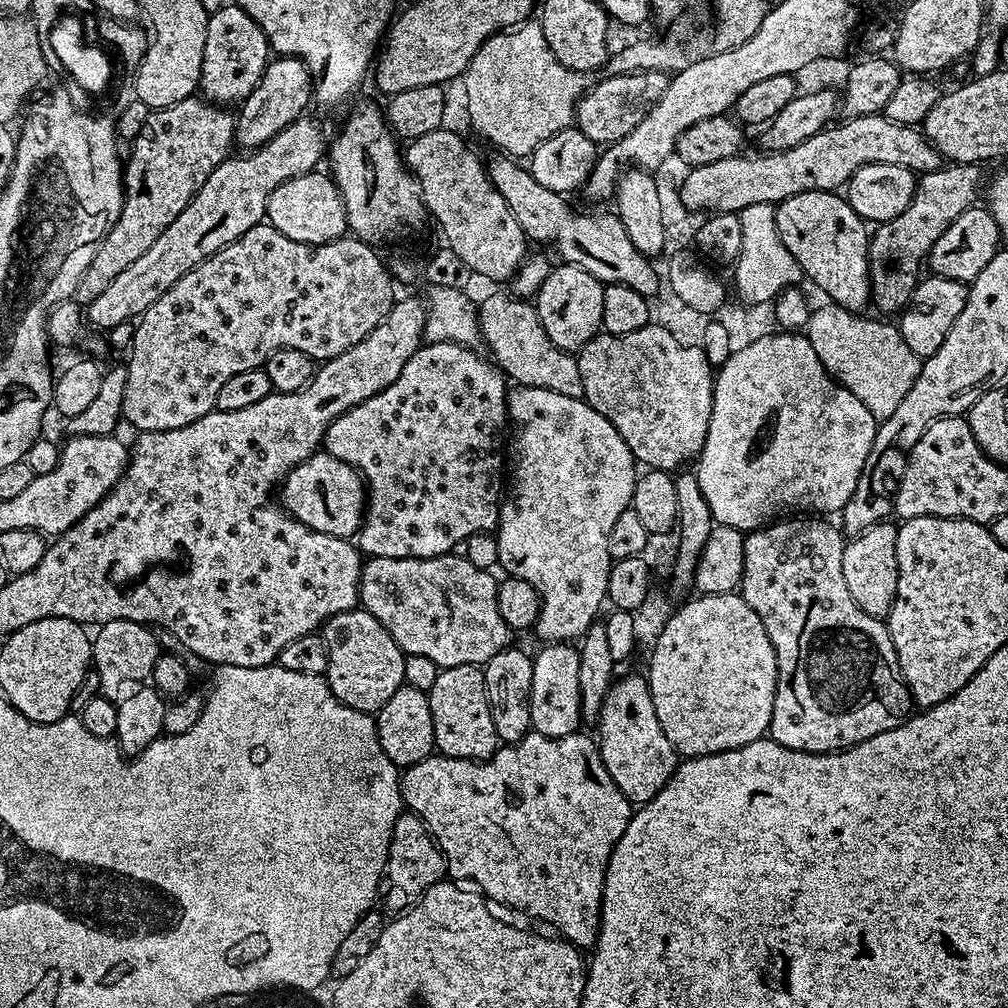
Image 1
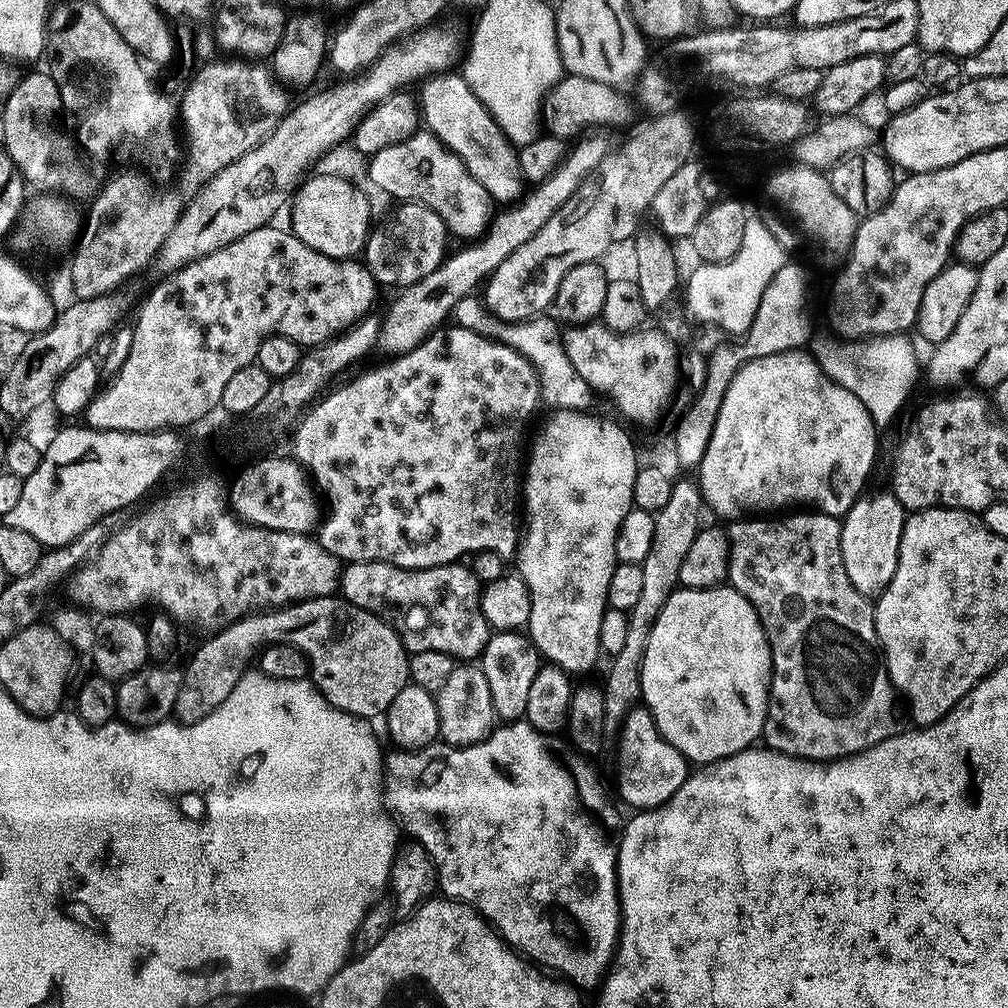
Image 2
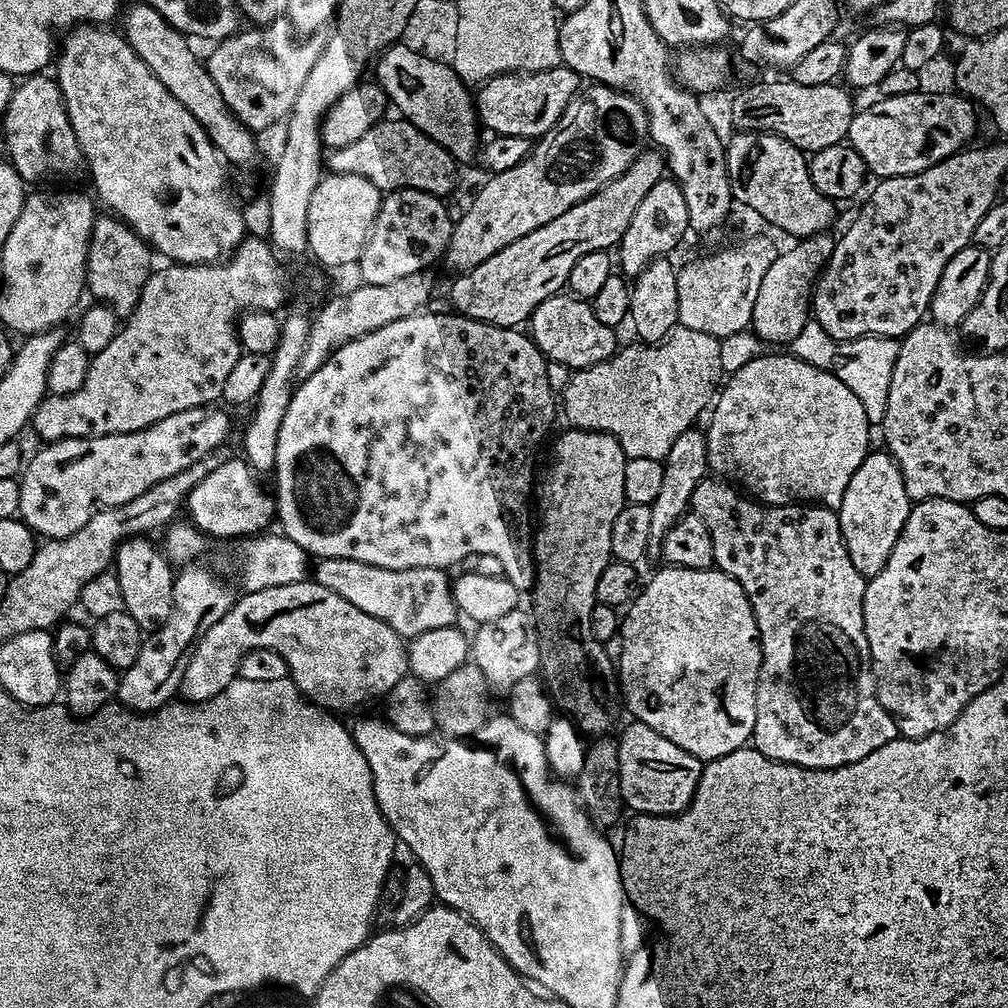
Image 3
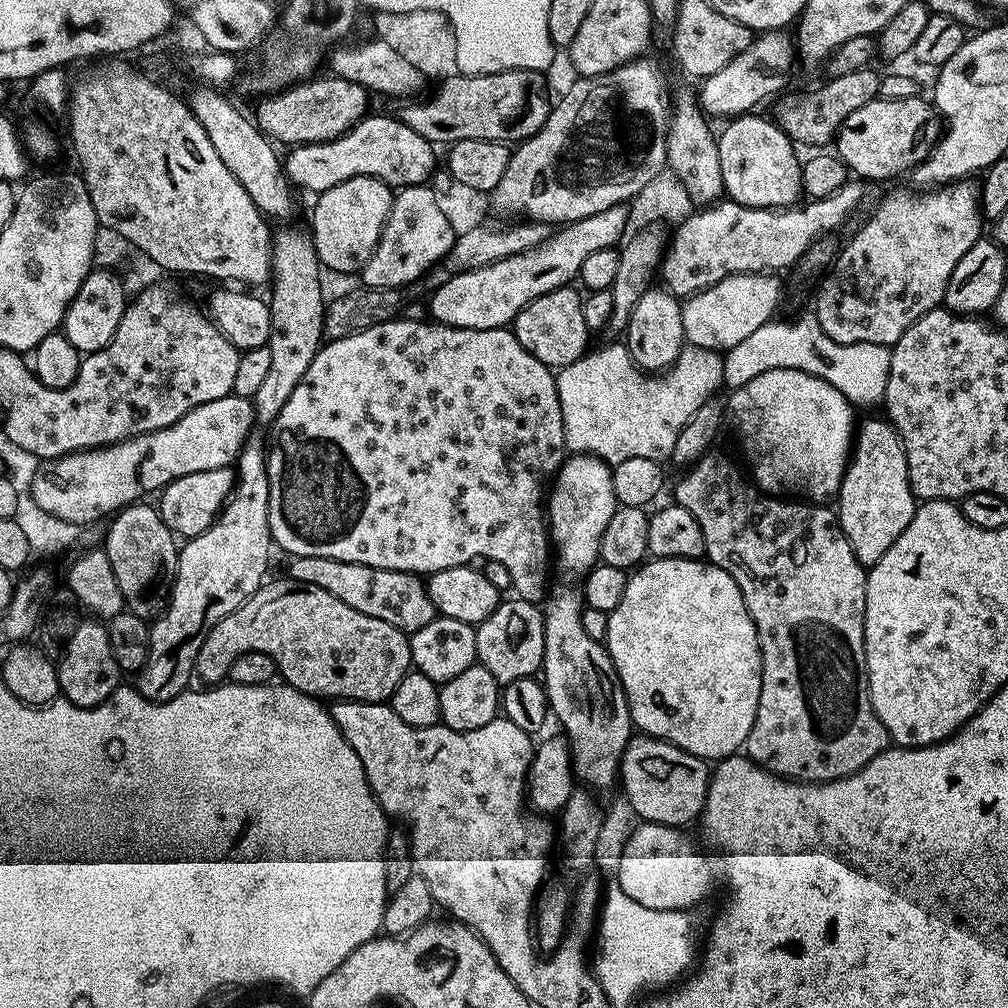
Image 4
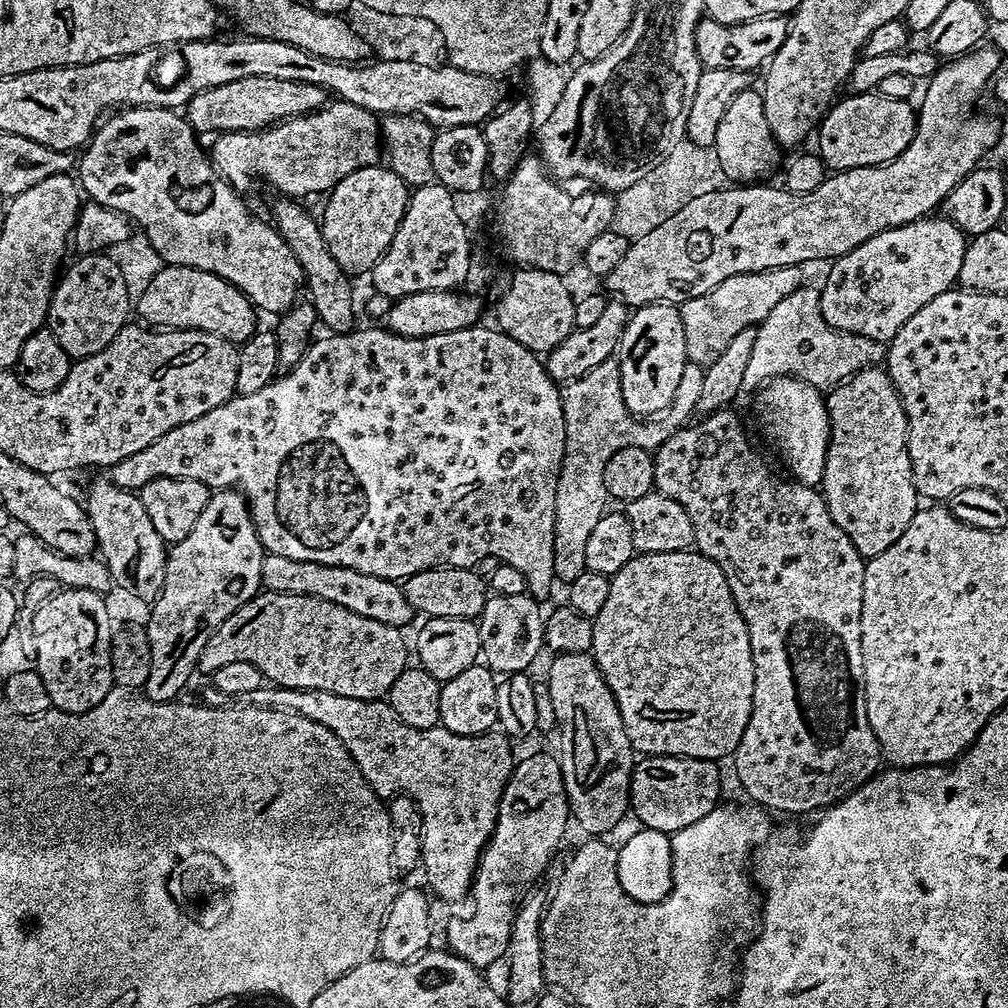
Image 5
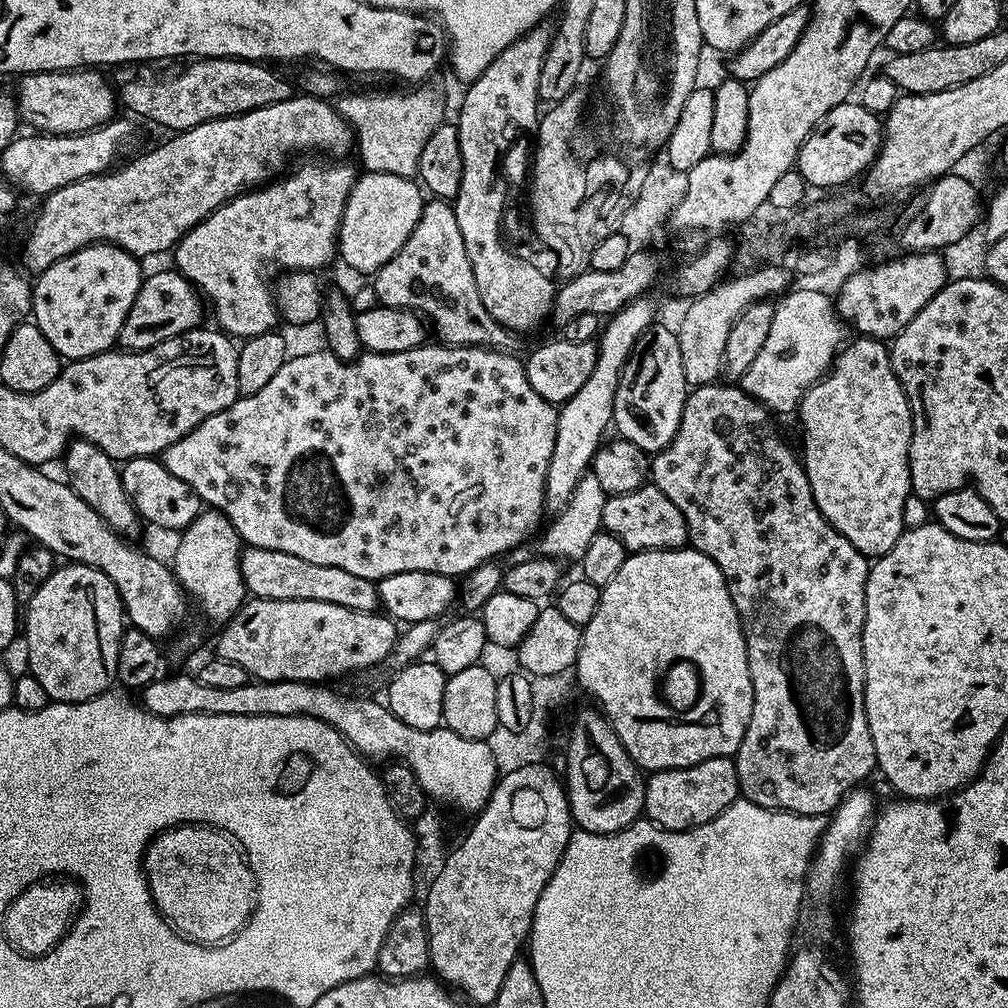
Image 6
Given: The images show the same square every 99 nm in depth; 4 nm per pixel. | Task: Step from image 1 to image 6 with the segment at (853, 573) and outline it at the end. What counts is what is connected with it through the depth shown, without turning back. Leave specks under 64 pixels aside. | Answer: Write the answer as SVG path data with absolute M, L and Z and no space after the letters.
M871 336L852 339L836 353L831 371L821 376L800 400L798 417L800 436L804 439L802 463L820 513L861 554L875 558L885 556L906 530L904 507L910 501L912 491L908 469L912 411L892 369L889 345Z

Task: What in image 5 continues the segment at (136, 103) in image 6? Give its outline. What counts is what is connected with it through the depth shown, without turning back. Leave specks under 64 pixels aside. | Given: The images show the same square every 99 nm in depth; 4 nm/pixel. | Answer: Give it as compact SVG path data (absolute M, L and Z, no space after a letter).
M237 78L224 86L214 86L210 90L202 90L202 94L194 94L186 106L186 119L189 126L200 134L259 132L261 128L270 128L281 120L318 112L325 104L324 89L310 82L286 82L282 78Z

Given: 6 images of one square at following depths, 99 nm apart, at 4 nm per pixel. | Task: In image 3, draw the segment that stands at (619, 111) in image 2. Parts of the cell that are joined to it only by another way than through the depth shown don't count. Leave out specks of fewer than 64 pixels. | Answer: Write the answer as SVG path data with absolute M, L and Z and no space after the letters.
M553 66L545 72L506 72L503 76L492 76L479 85L480 93L474 96L476 115L479 123L489 128L497 136L524 136L539 138L550 130L559 120L559 116L566 110L566 106L576 93L582 88L582 78L572 68L567 66Z

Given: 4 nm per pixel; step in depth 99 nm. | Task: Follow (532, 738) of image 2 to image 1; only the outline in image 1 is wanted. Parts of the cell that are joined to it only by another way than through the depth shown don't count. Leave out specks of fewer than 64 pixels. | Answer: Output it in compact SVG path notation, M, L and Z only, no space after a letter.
M535 730L523 736L516 744L504 744L497 747L495 754L488 760L459 760L449 756L433 754L422 762L411 764L409 768L403 769L400 778L400 799L406 805L407 811L413 812L418 818L422 818L424 825L428 827L428 833L436 840L441 854L444 856L446 872L453 881L468 882L473 880L475 887L489 901L497 900L500 904L509 904L544 924L549 924L563 939L581 950L591 950L596 947L596 939L600 933L600 907L602 906L602 890L606 870L610 862L610 854L622 838L626 826L632 822L634 805L618 790L614 778L606 770L606 766L600 757L600 749L597 741L588 736L583 736L583 731L577 730L569 736L543 736Z

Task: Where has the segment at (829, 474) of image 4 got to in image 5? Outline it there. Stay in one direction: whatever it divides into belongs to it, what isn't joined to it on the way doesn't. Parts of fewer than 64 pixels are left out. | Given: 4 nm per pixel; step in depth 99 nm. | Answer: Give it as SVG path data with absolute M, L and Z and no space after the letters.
M777 376L763 385L754 399L760 407L761 420L776 423L776 444L784 448L785 462L792 464L791 475L801 484L819 485L824 478L828 439L832 433L825 397L805 380L797 380L795 376Z

